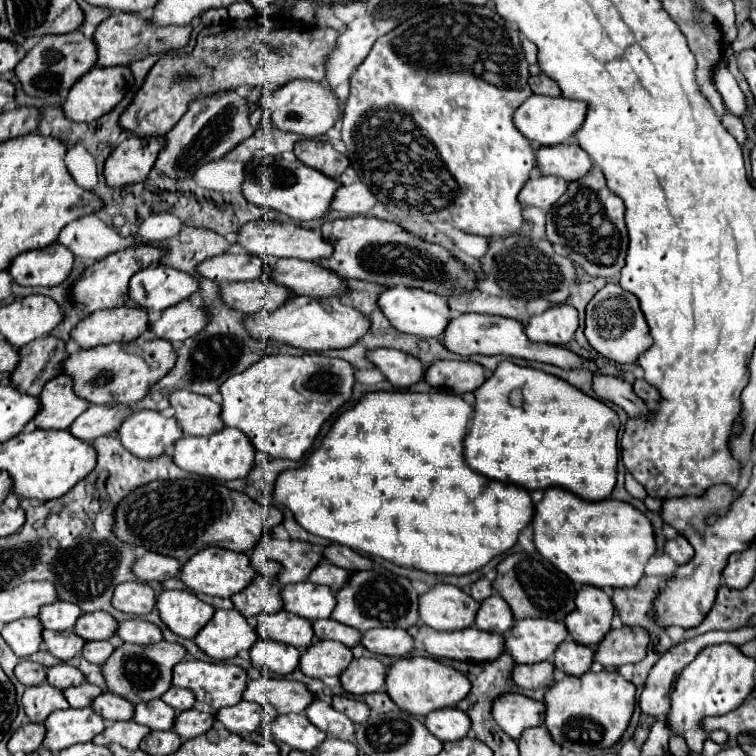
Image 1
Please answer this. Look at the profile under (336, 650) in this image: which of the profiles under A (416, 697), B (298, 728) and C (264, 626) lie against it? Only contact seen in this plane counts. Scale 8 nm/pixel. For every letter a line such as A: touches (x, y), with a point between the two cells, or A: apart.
A: apart
B: apart
C: touches (309, 645)

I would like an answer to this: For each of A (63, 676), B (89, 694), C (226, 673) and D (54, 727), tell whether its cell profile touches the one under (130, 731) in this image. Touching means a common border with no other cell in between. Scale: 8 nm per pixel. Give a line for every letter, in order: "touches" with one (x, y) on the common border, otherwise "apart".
A: apart
B: apart
C: apart
D: touches (100, 732)

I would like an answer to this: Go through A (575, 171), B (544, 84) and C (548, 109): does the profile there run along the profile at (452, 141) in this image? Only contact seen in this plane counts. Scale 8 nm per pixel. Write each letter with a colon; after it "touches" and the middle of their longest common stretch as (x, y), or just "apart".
A: touches (535, 158)
B: touches (529, 85)
C: touches (513, 119)

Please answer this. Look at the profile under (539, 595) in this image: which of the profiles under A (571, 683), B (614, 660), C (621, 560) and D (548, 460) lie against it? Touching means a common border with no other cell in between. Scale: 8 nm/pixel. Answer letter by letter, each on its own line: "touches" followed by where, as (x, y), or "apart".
A: apart
B: apart
C: touches (555, 567)
D: apart

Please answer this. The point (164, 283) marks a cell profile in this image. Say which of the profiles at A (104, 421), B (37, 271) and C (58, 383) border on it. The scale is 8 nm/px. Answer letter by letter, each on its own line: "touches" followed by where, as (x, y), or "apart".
A: apart
B: apart
C: apart

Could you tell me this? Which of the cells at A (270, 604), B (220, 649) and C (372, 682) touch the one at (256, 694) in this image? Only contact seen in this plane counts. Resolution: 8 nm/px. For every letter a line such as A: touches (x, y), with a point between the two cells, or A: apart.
A: apart
B: apart
C: apart

